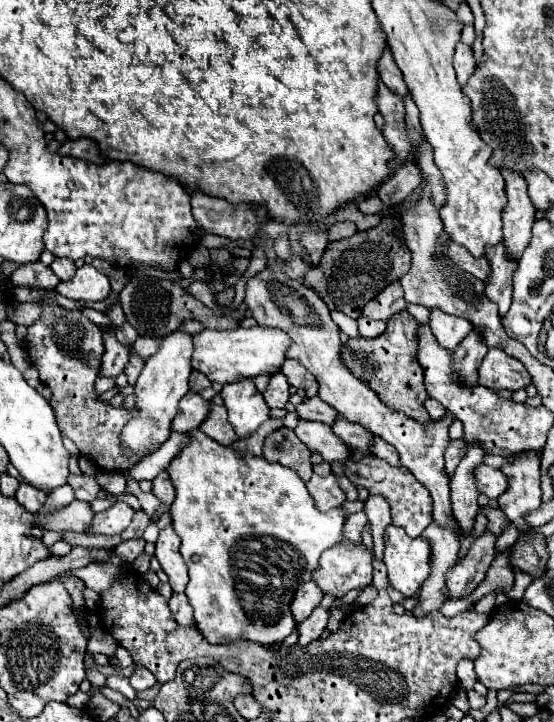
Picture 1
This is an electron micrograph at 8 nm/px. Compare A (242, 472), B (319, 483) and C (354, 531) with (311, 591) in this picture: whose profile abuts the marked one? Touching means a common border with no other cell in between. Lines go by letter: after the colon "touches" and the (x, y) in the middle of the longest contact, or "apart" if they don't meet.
A: touches (292, 600)
B: apart
C: apart

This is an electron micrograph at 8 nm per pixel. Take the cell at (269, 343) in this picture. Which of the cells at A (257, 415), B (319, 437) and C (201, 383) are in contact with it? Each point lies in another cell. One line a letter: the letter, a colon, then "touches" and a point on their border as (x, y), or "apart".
A: touches (238, 379)
B: apart
C: touches (204, 375)

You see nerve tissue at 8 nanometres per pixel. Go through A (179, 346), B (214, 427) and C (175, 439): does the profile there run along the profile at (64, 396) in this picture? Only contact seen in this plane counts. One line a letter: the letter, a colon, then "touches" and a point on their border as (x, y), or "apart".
A: touches (119, 439)
B: apart
C: touches (135, 465)

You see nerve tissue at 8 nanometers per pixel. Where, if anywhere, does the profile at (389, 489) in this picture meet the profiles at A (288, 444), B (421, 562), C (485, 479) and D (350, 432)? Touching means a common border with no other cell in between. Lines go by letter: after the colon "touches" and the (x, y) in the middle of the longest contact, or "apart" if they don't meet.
A: apart
B: touches (405, 531)
C: apart
D: touches (361, 457)

